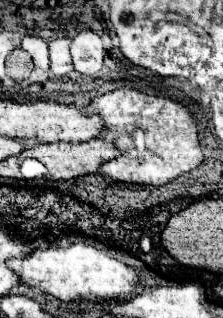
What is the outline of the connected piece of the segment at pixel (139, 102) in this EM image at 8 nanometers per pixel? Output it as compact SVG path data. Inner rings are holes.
M116 88L100 98L90 100L84 108L86 116L98 114L104 122L104 132L112 136L112 144L120 150L120 156L100 166L98 174L110 182L132 182L132 184L154 184L162 186L174 180L178 174L196 168L204 156L200 152L196 120L178 102L160 96L148 96L132 88ZM140 128L144 138L138 138L138 146L130 134Z

